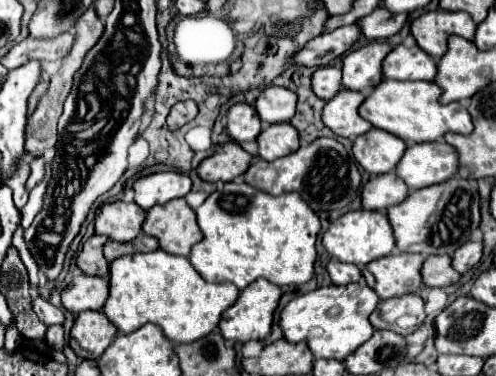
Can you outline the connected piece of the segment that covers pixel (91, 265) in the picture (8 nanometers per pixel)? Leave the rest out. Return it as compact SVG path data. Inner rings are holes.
M92 235L84 243L80 255L76 257L76 263L86 275L98 275L104 279L108 277L108 261L104 259L104 253L102 253L102 247L106 241L108 237L104 235Z

